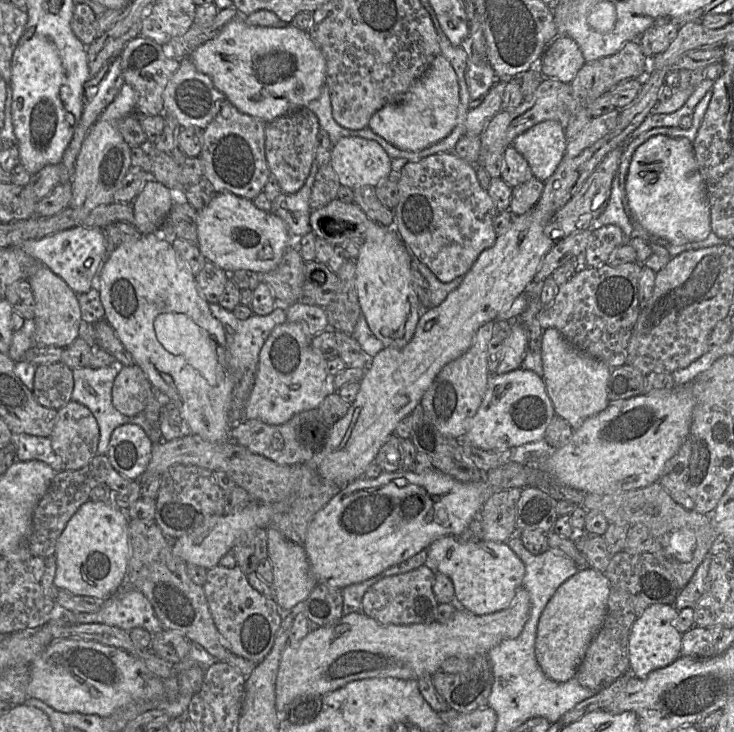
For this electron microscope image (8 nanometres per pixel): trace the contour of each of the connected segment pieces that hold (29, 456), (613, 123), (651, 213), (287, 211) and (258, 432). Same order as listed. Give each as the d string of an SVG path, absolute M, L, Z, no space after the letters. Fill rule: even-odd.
M13 434L11 442L18 461L38 460L47 463L56 473L64 471L62 460L55 454L49 437Z
M614 109L604 115L591 118L574 138L568 140L564 156L569 158L577 157L586 148L610 133L618 124L621 110Z
M656 135L641 144L634 152L626 183L629 208L637 221L652 235L674 245L706 239L712 232L710 205L706 184L698 168L692 143L686 138Z
M314 160L310 173L299 191L294 194L281 192L271 201L271 212L285 222L293 240L297 240L312 231L310 195L318 169L319 166Z
M315 408L294 415L282 425L269 425L259 420L242 420L231 427L230 440L279 465L303 465L323 446L330 426L325 423L319 409Z

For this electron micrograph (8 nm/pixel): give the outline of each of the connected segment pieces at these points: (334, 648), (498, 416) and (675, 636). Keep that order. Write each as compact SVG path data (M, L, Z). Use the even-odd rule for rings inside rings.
M521 586L517 589L511 605L504 610L478 616L459 607L451 618L443 623L435 620L427 624L383 624L360 610L342 615L336 622L308 632L298 643L286 645L281 654L275 680L276 710L282 713L285 707L300 695L315 694L322 696L354 680L374 677L418 680L423 676L432 676L440 671L442 663L450 657L455 656L471 661L477 655L487 655L500 642L517 638L529 618L529 613L529 594Z
M520 367L500 375L490 374L484 398L463 438L483 450L516 448L543 440L555 415L544 380L535 372Z
M653 604L638 616L628 638L630 672L645 679L654 670L666 667L681 656L682 634L675 626L678 610L673 605Z

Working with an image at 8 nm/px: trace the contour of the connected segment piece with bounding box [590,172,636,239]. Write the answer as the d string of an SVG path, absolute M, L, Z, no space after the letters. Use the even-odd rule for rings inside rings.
M619 172L616 173L612 181L611 194L606 208L593 222L590 229L594 232L604 225L618 226L623 231L626 239L631 239L632 237L636 236L636 232L633 229L622 203Z

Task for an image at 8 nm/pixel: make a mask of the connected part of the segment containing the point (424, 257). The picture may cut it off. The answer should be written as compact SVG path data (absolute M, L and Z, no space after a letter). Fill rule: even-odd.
M443 152L408 162L397 177L399 202L393 209L394 229L421 263L425 264L443 283L463 277L479 255L492 247L498 235L493 227L498 211L477 178L476 165L467 163L454 152Z

